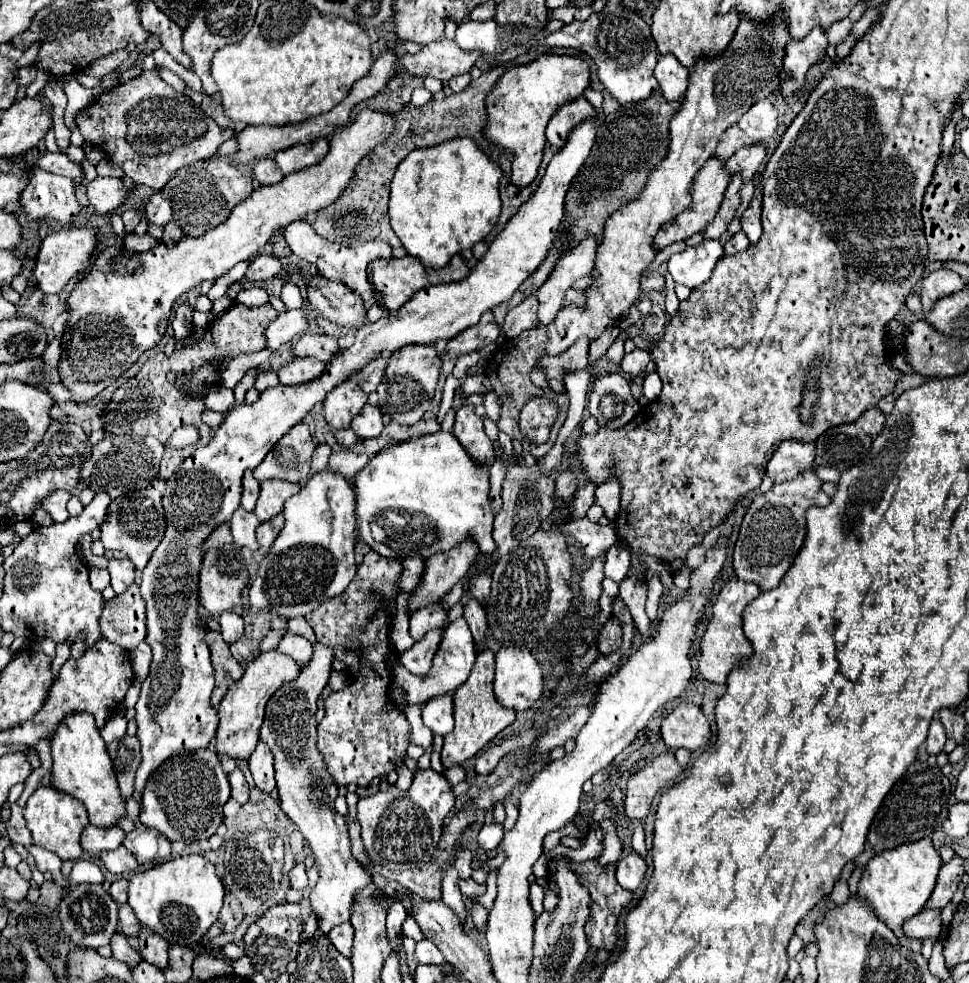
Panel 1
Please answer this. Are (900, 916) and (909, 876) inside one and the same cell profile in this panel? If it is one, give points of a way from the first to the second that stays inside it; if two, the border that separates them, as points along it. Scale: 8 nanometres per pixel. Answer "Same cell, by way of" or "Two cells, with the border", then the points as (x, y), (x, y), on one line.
Same cell, by way of (900, 896)

